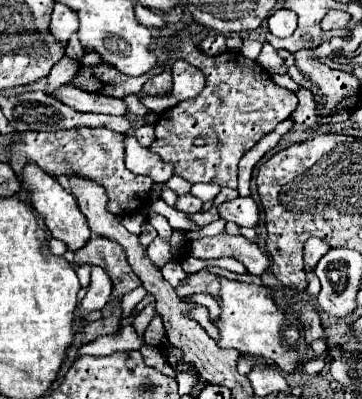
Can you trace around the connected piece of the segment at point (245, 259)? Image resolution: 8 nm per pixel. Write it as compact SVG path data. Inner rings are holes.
M220 233L216 237L202 237L190 243L188 247L192 257L198 259L216 259L216 257L234 257L252 275L262 275L270 267L268 255L256 245L246 241L242 235L232 237L228 233Z

